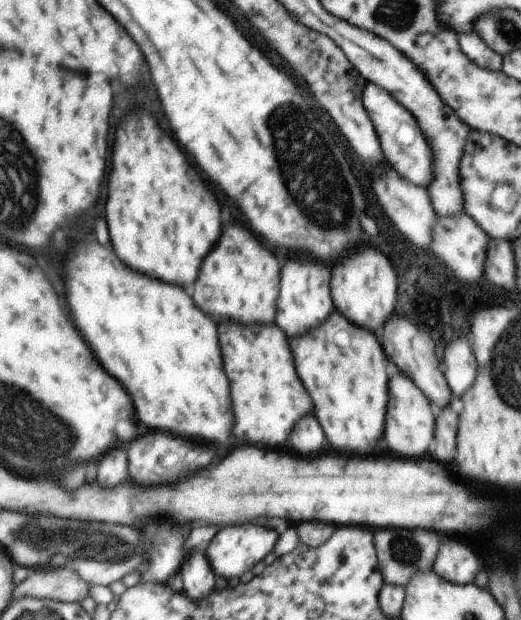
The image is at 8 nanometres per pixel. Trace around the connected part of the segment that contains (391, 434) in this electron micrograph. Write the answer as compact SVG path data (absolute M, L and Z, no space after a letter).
M402 373L394 377L394 383L390 383L390 391L394 391L394 399L390 399L390 423L386 423L386 447L396 457L406 459L424 457L432 441L434 419L430 413L430 403L426 401L421 389Z

